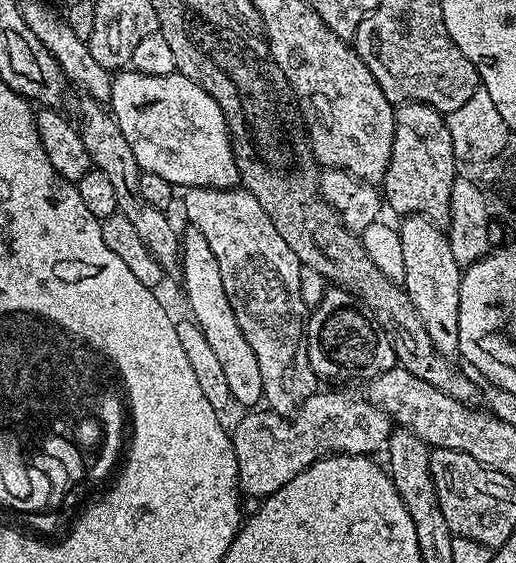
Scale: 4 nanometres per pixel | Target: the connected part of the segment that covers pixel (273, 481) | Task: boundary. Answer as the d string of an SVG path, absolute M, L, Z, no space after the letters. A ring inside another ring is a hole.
M317 391L311 397L305 399L298 412L291 419L285 419L279 413L263 411L248 411L236 425L236 430L231 430L230 436L234 455L238 459L238 475L240 476L240 488L245 494L248 493L255 499L263 499L276 493L294 479L306 467L310 467L323 457L333 455L347 455L358 457L361 455L376 455L376 452L383 450L394 432L394 422L387 413L378 405L371 405L367 399L360 401L347 401L340 393L323 393Z

